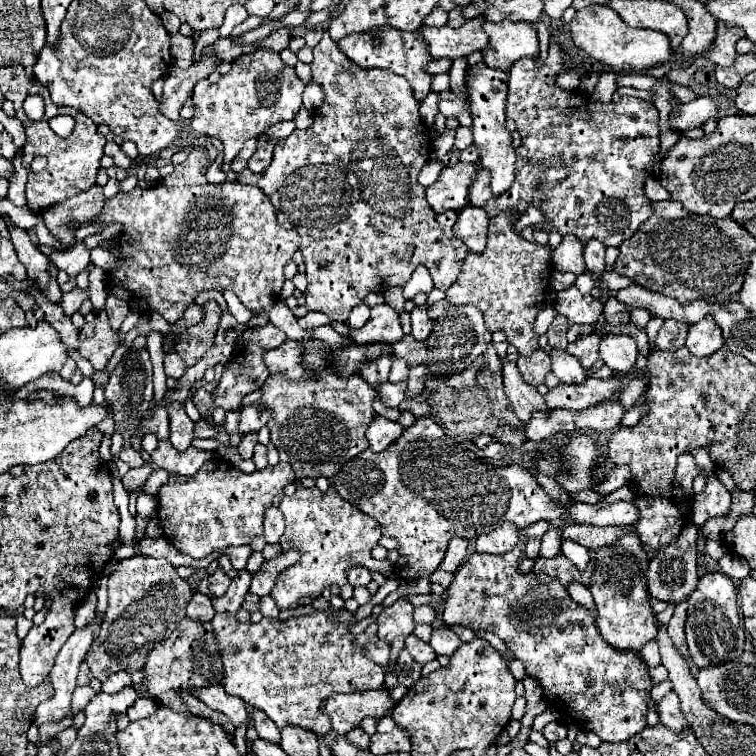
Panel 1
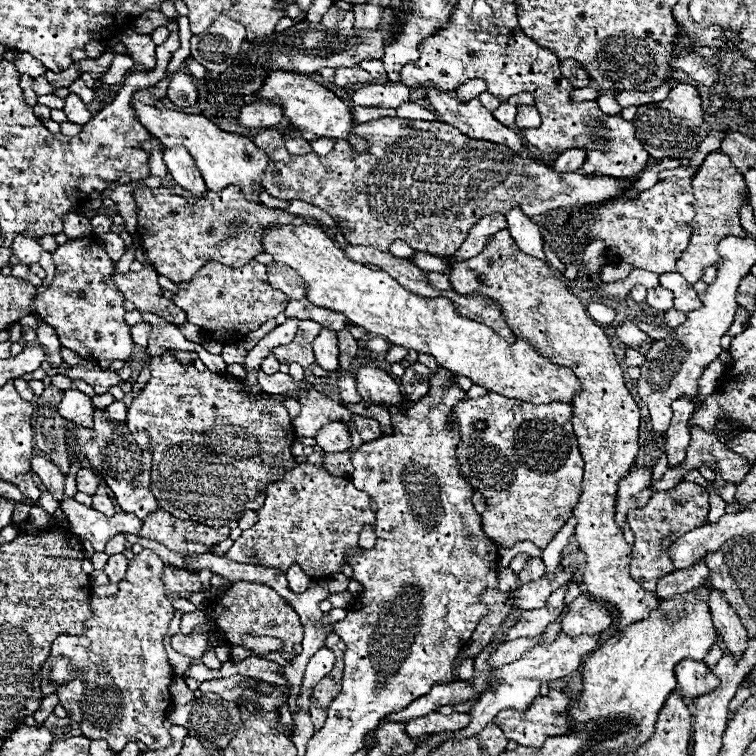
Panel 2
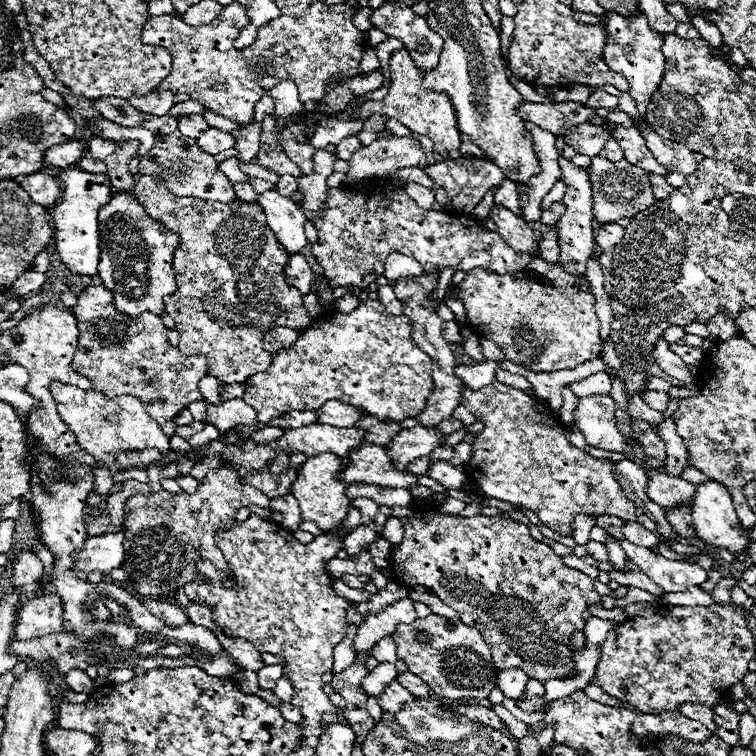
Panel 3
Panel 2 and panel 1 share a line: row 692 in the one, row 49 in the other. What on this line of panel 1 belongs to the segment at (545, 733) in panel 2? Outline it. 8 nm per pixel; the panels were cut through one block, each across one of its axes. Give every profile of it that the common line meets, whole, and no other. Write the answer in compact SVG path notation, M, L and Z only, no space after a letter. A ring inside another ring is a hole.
M550 36L550 48L546 62L538 68L534 58L522 58L514 62L510 68L508 80L508 106L506 116L516 122L516 128L522 136L522 144L516 150L516 180L506 194L494 198L490 194L490 174L478 168L474 178L474 186L470 186L470 204L486 210L488 218L498 216L500 212L512 212L514 216L522 216L530 204L534 204L542 214L544 222L536 224L536 230L544 232L560 232L562 236L574 234L584 246L592 238L600 240L604 246L620 246L628 240L638 226L648 220L654 210L650 208L650 200L644 196L644 180L656 172L658 160L656 154L660 150L660 126L658 126L658 110L652 102L642 98L622 98L618 104L596 102L590 94L580 90L564 90L556 84L556 78L570 68L562 62L562 48ZM574 114L586 114L578 120L574 128ZM574 168L584 174L588 180L574 180Z

